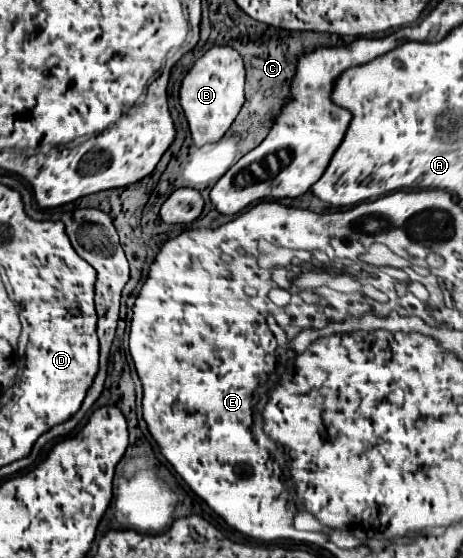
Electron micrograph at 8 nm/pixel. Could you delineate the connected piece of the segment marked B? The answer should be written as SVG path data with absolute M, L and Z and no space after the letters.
M215 45L193 63L193 67L181 81L179 103L189 123L195 147L215 143L225 135L225 131L231 127L231 123L235 121L237 113L245 103L243 85L245 85L243 57L229 45Z

